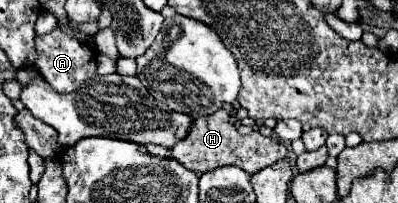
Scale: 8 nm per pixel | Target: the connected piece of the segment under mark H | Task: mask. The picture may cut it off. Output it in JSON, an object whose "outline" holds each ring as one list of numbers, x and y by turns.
{"outline":[[220,109,208,117,198,117,190,125,188,135,172,147,172,159,176,159,180,165,184,165,186,169,190,169,198,175,204,171,222,167,222,165,236,165,236,167,244,169,246,173,254,175,260,169,276,163,276,159,286,157,286,147,282,145,282,141,278,141,274,137,264,137,260,131,240,135,228,119,230,119,230,115,224,109]]}

